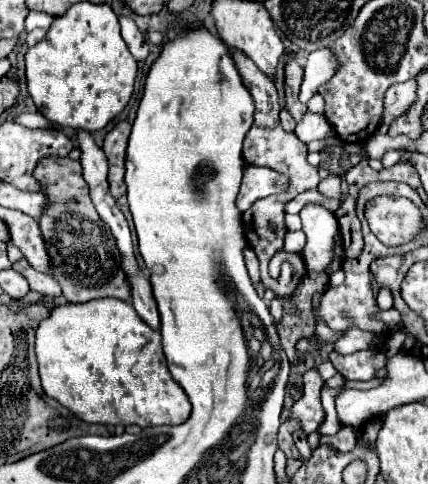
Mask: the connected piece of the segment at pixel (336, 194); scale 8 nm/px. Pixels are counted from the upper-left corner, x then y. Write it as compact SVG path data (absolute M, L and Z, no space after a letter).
M330 174L328 178L320 180L318 187L319 192L324 192L330 198L340 198L340 176L338 174Z

